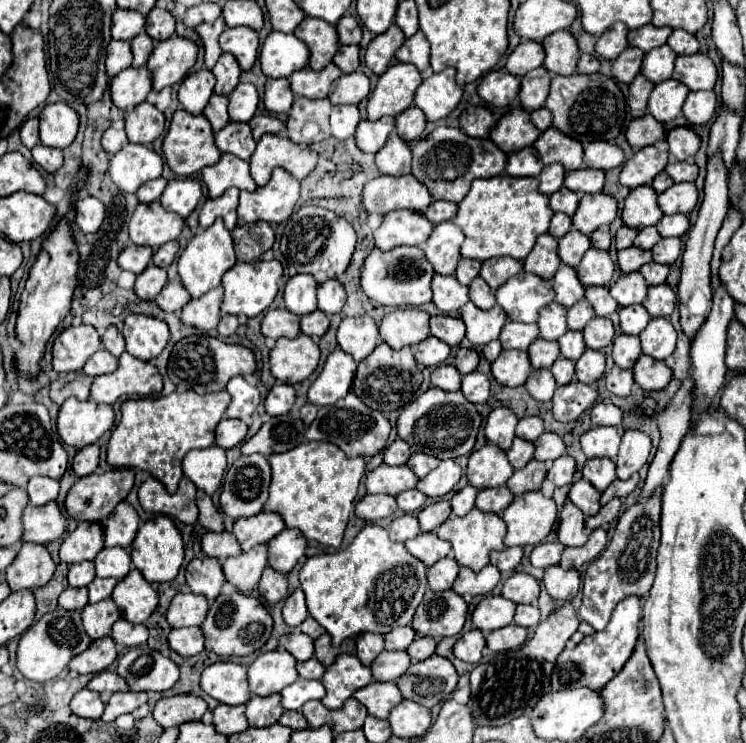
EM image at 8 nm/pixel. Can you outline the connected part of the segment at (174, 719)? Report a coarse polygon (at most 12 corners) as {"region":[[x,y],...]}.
{"region":[[193,694],[161,698],[153,710],[163,726],[201,720],[207,702]]}

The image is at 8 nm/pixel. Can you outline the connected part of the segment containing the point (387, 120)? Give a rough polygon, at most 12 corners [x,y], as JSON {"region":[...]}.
{"region":[[395,118],[361,120],[355,132],[363,152],[379,152]]}

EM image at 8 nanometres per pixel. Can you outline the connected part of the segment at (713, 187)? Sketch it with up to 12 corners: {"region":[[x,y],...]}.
{"region":[[709,158],[705,196],[679,280],[681,328],[695,338],[711,312],[709,262],[729,210],[727,170]]}

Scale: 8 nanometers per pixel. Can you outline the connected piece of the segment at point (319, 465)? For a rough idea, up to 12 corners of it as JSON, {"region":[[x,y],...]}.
{"region":[[331,442],[269,456],[265,510],[339,548],[365,458]]}

